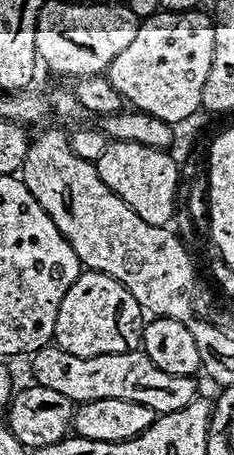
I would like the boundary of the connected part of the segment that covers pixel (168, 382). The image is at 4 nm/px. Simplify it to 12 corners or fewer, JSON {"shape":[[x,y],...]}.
{"shape":[[140,349],[32,355],[36,385],[74,404],[135,400],[158,415],[198,397],[197,378],[155,368]]}

